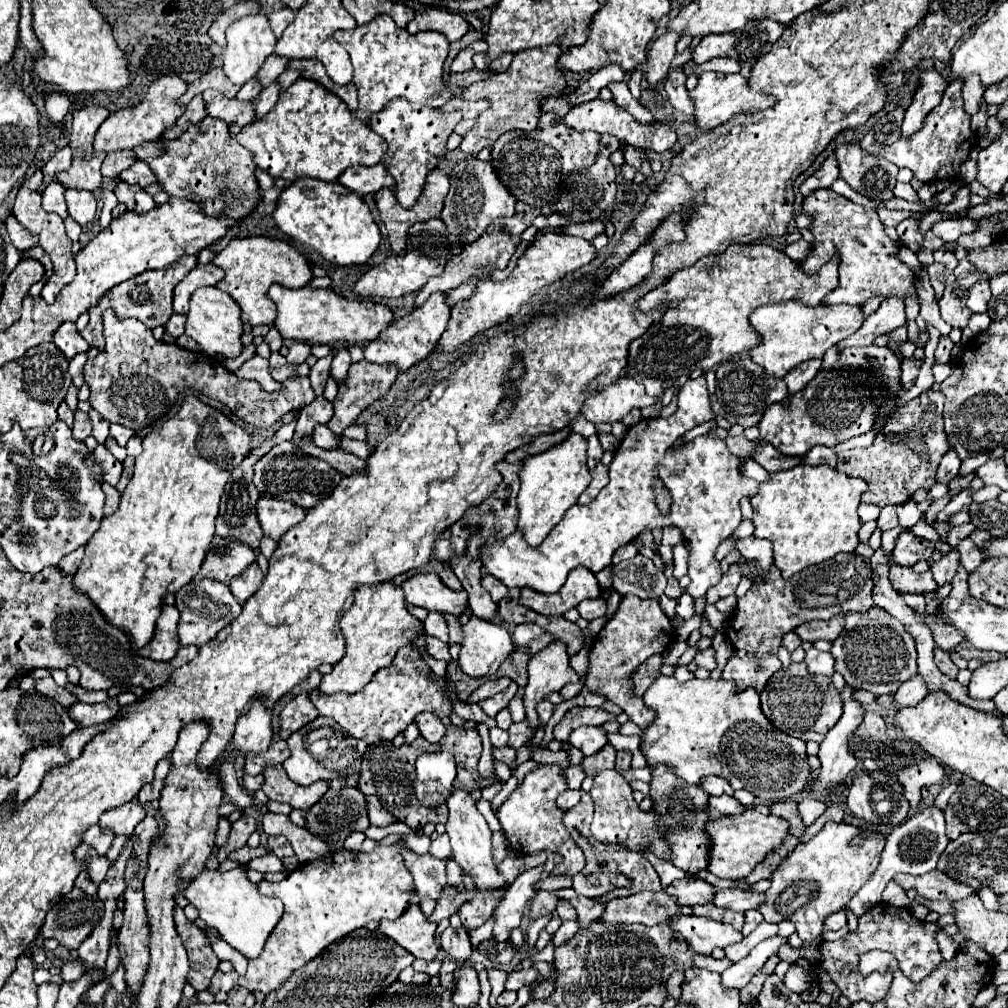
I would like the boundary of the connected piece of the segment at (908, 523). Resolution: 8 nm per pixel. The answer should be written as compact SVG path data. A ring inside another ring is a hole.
M907 500L903 504L897 504L895 508L897 508L899 526L903 526L903 528L915 526L921 520L921 516L923 516L923 512L919 510L919 504L915 500Z

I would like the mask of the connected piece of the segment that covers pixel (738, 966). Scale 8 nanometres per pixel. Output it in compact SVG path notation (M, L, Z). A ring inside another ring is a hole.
M773 936L773 938L767 938L761 944L757 944L747 958L735 962L731 968L727 968L723 972L723 986L739 988L739 990L743 986L747 986L747 982L753 978L753 974L757 974L761 970L761 966L767 962L767 958L777 954L783 944L787 944L787 938L783 938L783 936Z

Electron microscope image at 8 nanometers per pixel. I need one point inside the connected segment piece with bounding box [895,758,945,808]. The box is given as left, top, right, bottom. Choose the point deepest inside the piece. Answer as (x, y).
(927, 772)

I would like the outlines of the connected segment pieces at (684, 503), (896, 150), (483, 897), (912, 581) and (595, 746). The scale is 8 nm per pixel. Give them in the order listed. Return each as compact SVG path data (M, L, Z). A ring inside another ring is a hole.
M705 376L687 380L677 396L679 408L675 414L669 418L647 418L629 428L609 464L611 480L591 504L569 508L563 520L537 548L527 546L523 534L517 530L503 542L485 544L481 548L483 570L493 574L507 588L531 588L539 594L555 594L561 590L573 568L585 566L597 574L611 564L613 552L619 546L633 542L641 532L677 526L691 551L687 562L691 584L687 592L693 598L705 596L723 576L719 562L715 560L715 548L739 526L739 500L757 494L759 482L741 474L743 462L727 450L725 440L721 438L702 435L683 446L673 446L687 430L715 420ZM653 478L661 478L673 494L669 516L663 516L655 506Z
M953 80L943 94L943 100L935 110L931 110L923 122L923 128L911 136L901 136L897 142L883 146L881 156L893 162L897 168L909 168L917 180L949 180L959 176L959 166L969 160L969 152L977 143L971 132L971 116L963 108L961 98L961 80Z
M477 892L477 896L471 902L465 902L459 908L461 924L467 930L483 926L491 918L491 910L499 904L499 894L503 892Z
M891 566L889 580L895 590L899 592L909 592L909 594L923 594L923 590L935 590L937 582L933 580L931 570L917 574L913 568L907 566Z
M579 726L571 732L569 744L579 748L585 756L591 756L607 744L607 732L603 726Z

